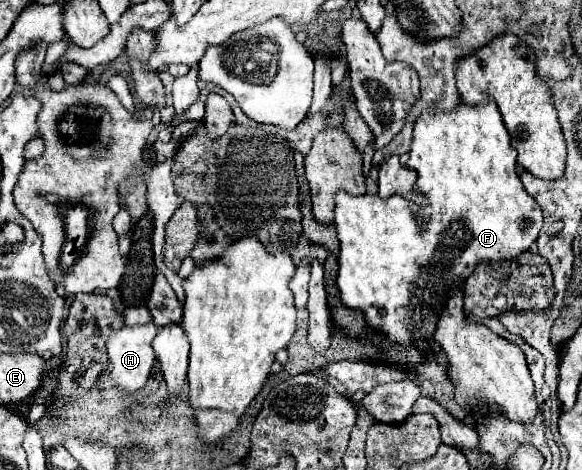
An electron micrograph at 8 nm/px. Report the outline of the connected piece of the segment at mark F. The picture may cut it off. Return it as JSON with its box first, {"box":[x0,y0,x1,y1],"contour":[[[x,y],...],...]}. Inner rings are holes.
{"box":[334,99,542,347],"contour":[[[486,99],[484,103],[480,103],[480,107],[472,107],[472,105],[464,105],[460,103],[458,109],[454,113],[442,113],[440,109],[432,107],[428,109],[414,125],[414,141],[412,141],[412,149],[410,149],[410,159],[406,163],[410,169],[414,169],[418,173],[418,181],[414,185],[414,189],[418,193],[422,193],[426,197],[426,203],[424,205],[418,205],[414,201],[408,201],[406,197],[402,195],[392,195],[390,199],[380,199],[378,195],[362,195],[362,197],[352,197],[352,195],[346,195],[346,193],[340,193],[336,195],[336,217],[334,217],[334,225],[336,225],[336,233],[338,233],[338,239],[340,239],[340,271],[338,271],[338,289],[340,289],[340,299],[342,303],[352,309],[352,311],[362,311],[364,317],[366,317],[366,323],[386,335],[392,343],[398,343],[398,345],[404,345],[404,347],[418,347],[420,345],[426,345],[428,339],[434,335],[436,331],[436,323],[442,315],[442,309],[446,305],[446,299],[450,295],[450,289],[452,289],[452,283],[458,283],[458,281],[464,281],[472,275],[474,267],[482,261],[504,261],[504,259],[516,259],[520,253],[528,251],[530,245],[536,241],[538,233],[540,233],[540,227],[542,227],[542,209],[540,205],[524,191],[522,187],[522,181],[516,173],[516,151],[514,147],[510,145],[510,135],[504,127],[504,121],[500,119],[500,111],[498,107],[492,103],[492,99]],[[418,209],[430,209],[430,227],[426,223],[426,219],[420,215]]]}

